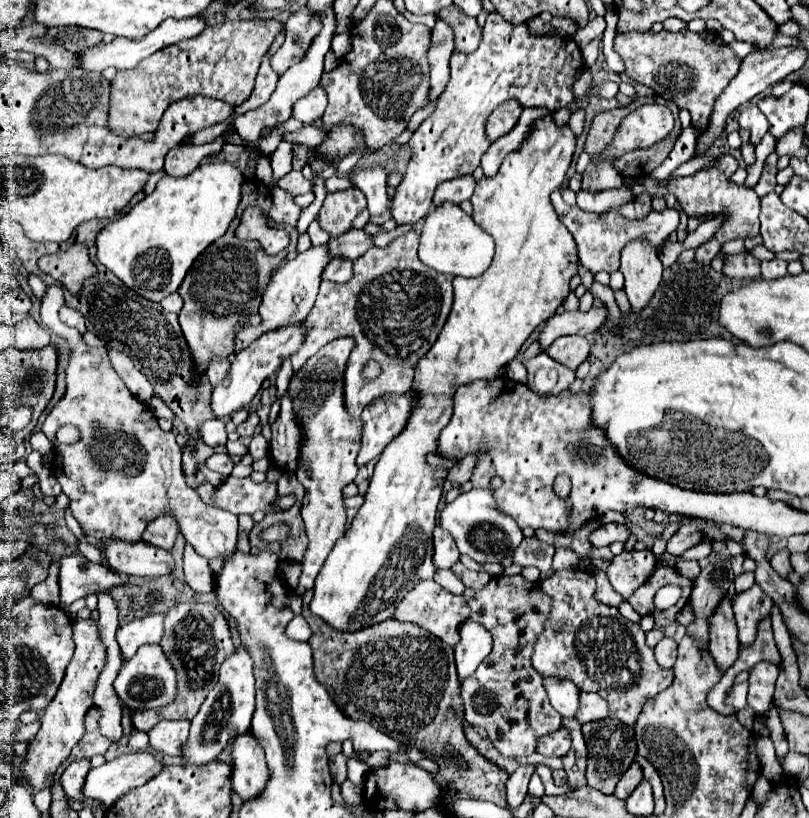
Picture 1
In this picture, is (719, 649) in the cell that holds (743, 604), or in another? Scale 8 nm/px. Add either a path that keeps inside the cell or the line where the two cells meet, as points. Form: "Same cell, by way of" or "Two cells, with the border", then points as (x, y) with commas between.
Two cells, with the border (733, 606), (733, 612), (737, 623), (738, 639), (741, 646)

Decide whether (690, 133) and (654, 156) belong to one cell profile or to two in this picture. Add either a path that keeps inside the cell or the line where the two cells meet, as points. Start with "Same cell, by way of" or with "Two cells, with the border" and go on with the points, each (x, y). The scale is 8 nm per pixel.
Two cells, with the border (649, 177), (655, 169), (657, 169), (663, 164), (668, 155), (670, 155), (670, 152), (672, 151), (677, 140), (677, 136), (679, 136), (682, 130)

